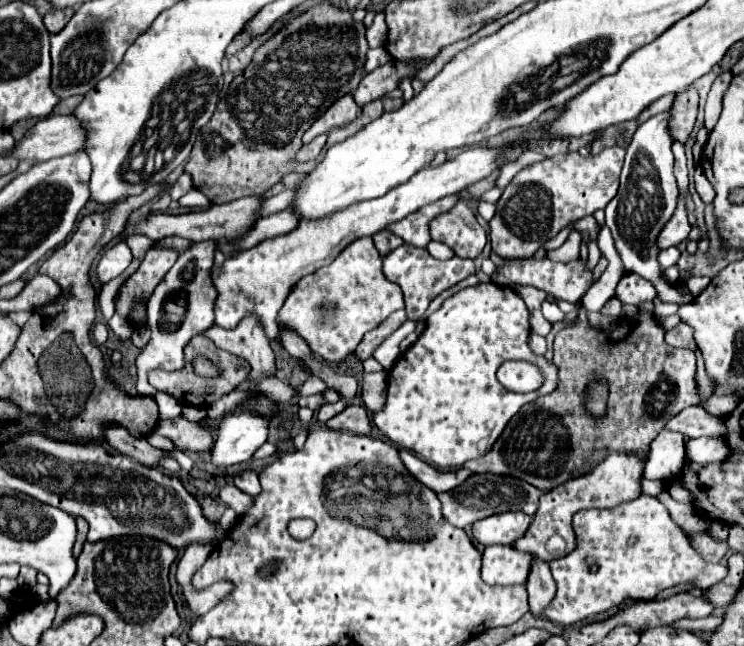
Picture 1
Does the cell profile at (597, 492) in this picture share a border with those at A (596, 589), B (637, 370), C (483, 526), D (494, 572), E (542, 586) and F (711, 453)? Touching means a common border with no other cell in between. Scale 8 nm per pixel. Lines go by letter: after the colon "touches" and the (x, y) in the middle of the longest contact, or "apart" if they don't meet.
A: touches (595, 507)
B: touches (612, 452)
C: touches (524, 532)
D: touches (521, 551)
E: touches (541, 559)
F: apart

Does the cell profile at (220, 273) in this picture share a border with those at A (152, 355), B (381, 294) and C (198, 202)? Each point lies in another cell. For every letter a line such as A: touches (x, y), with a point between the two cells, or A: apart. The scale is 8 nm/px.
A: touches (216, 293)
B: touches (310, 274)
C: apart

